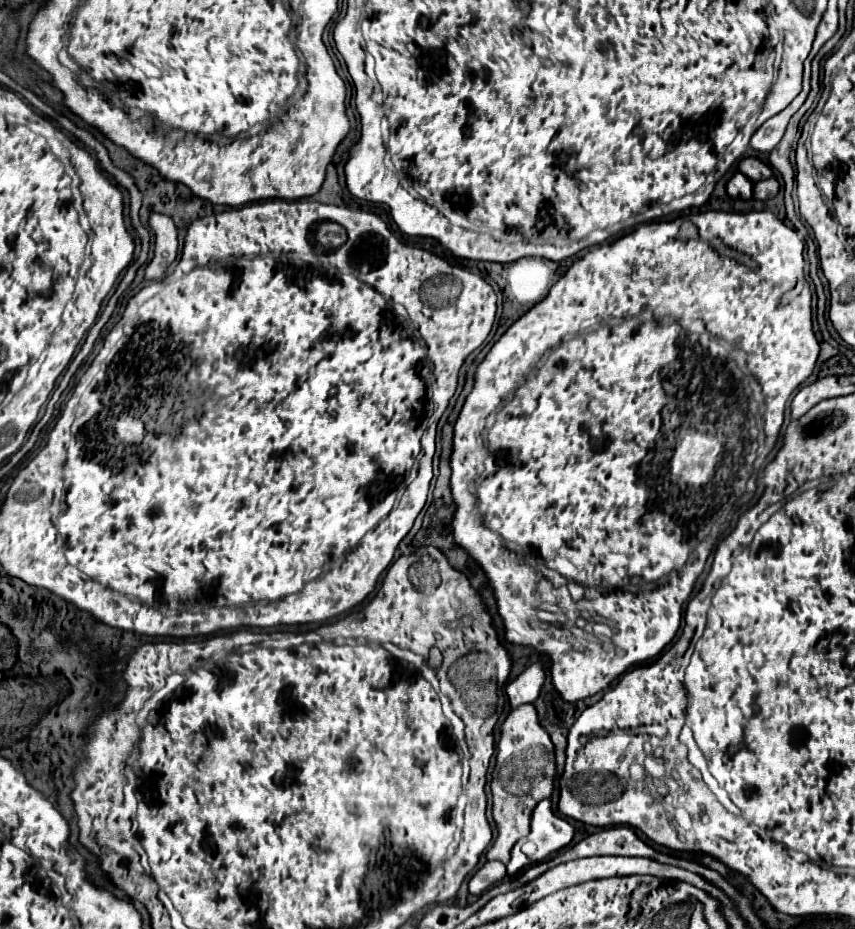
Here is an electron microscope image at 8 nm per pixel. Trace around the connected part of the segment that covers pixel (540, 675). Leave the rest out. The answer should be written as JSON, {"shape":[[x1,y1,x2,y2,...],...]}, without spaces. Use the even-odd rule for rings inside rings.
{"shape":[[534,662,530,668,526,668,512,684,506,686,506,694,510,698,512,708,526,702,534,702,542,690,544,680,546,680,546,672,542,662]]}

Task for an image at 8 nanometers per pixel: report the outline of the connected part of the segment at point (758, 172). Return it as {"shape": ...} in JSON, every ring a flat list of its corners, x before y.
{"shape":[[750,156,750,158,742,158,738,162,738,170,748,176,752,182,758,182,758,180,764,180,764,178,770,178,772,176,772,168,768,164,764,164,762,160]]}

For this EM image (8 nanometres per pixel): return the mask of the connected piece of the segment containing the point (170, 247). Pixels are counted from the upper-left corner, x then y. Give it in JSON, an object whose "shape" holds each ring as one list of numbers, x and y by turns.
{"shape":[[152,214,150,228,156,234,156,246,154,246,154,258,146,268,146,280,160,280,166,276,168,266,178,256,178,234,172,218,164,214]]}

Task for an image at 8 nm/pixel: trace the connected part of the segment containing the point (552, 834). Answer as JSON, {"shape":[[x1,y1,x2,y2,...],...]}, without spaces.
{"shape":[[542,800,534,808,530,834,518,840,512,850,512,858,506,864,508,874,514,876,524,868,542,862,552,852,558,852,564,846,568,846,572,838,574,838,574,826,554,812,552,800]]}

